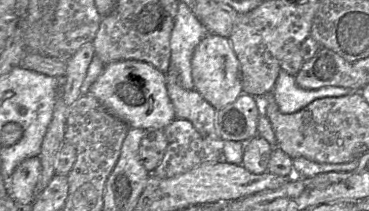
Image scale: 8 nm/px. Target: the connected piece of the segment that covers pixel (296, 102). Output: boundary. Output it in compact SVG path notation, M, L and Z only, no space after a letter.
M283 70L279 71L271 91L280 112L284 114L297 112L318 98L345 96L352 92L350 88L337 86L303 89L296 84L295 75Z

